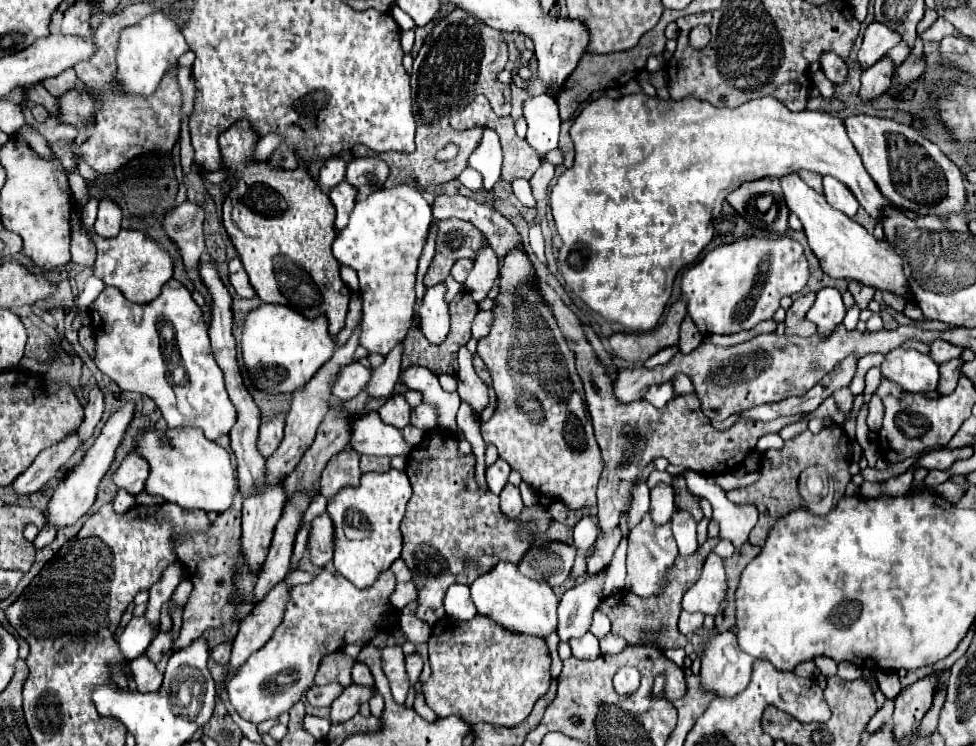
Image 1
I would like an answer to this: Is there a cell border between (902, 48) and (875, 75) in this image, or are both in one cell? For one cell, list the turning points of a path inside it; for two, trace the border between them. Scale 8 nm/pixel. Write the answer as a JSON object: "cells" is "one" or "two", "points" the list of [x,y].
{"cells":"two","points":[[886,55],[890,56],[890,58],[892,58],[892,61],[894,62],[894,72],[891,81]]}

